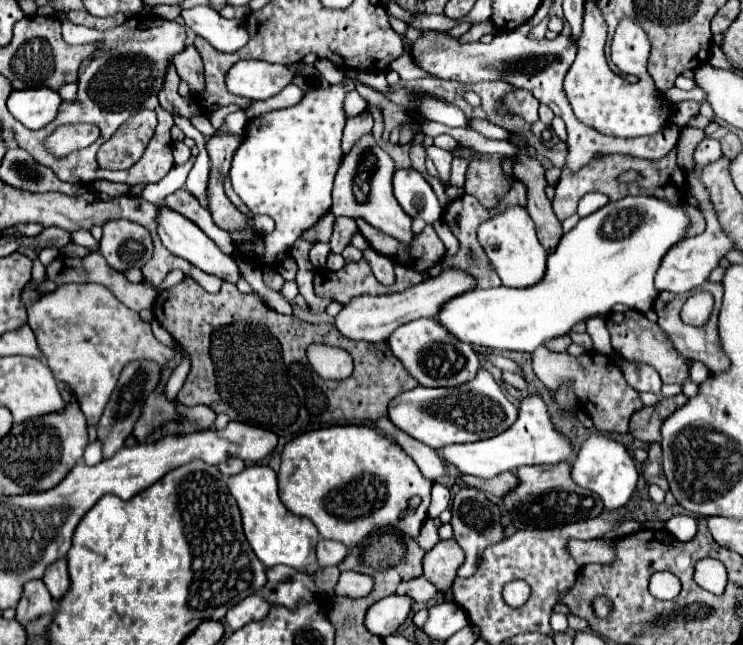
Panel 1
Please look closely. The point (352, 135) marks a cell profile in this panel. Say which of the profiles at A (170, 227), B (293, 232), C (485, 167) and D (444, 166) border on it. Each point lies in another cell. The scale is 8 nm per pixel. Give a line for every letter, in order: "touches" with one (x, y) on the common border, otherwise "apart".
A: apart
B: touches (341, 137)
C: apart
D: apart

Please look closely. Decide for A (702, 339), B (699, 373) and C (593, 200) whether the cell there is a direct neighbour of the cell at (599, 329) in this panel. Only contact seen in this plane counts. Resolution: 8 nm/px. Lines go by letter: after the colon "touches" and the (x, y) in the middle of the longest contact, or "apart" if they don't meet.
A: apart
B: apart
C: apart

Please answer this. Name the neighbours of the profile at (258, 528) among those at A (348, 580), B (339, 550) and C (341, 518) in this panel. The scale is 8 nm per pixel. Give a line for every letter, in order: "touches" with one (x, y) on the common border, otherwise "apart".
A: apart
B: touches (315, 551)
C: touches (292, 512)

